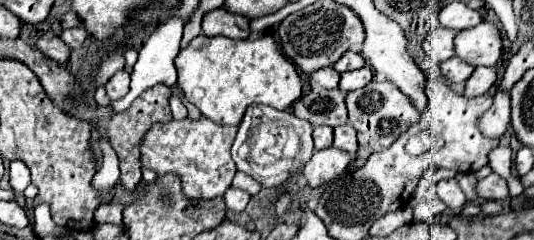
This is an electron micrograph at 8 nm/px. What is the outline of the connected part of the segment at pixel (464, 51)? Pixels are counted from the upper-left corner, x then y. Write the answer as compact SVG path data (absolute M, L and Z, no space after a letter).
M493 23L459 31L455 37L455 55L473 67L495 65L501 57L501 33Z

